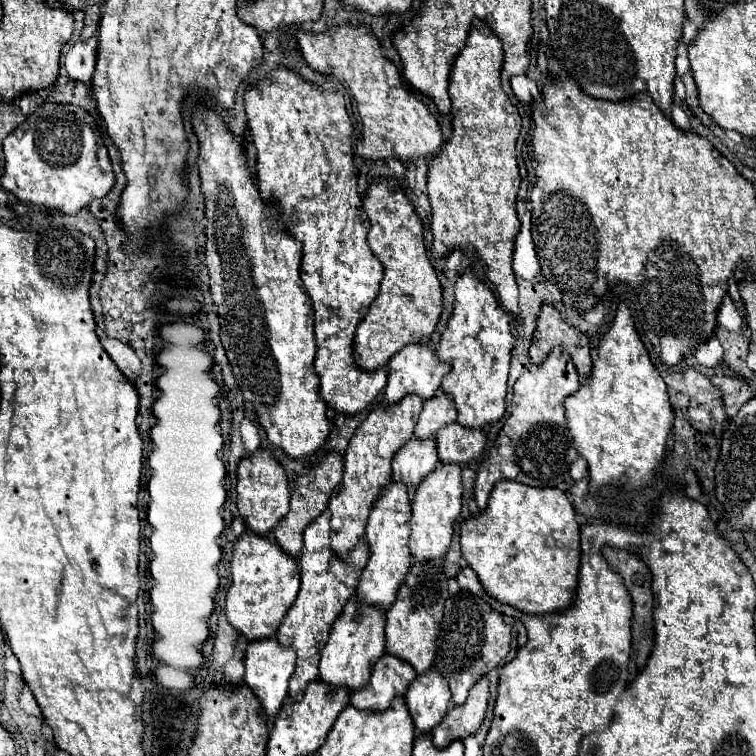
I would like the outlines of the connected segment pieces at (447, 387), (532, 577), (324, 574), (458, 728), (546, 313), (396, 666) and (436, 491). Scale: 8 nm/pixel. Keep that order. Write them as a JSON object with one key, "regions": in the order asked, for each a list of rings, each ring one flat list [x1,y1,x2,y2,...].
{"regions":[[[470,270,454,286,456,302,448,326,438,344,438,358,450,364,450,374,442,382,444,394,448,394,458,410,458,422,466,428,486,428,496,422,506,412,506,382,510,368,510,318,498,304,494,292,480,280,474,278]],[[514,480,496,482,488,508,460,524,460,546,468,566,478,574,482,588,502,604,524,614,566,610,576,596,580,568,580,524,576,510,560,488,530,488]],[[328,510,322,512,312,524,306,526,304,548,302,548,302,556,298,560,300,578,302,578,300,592,298,592,298,598,296,598,292,610,288,610,284,622,280,624,280,628,276,632,276,640,280,642,280,646,288,646,288,648,292,646,298,654,296,670,290,678,290,690,288,690,290,698,300,700,308,682,318,680,320,652,326,646,332,624,338,620,346,602,356,592,356,586,358,586,358,580,366,566,366,560,368,560,366,540,360,540,356,544,356,548,350,554,350,560,340,560,332,554,330,536,328,536]],[[482,678,472,690,468,700,462,706,454,706,448,712,448,718,432,730,432,742,436,748,446,748,454,740,464,740,470,734,476,734,480,728,488,704,488,680]],[[544,304,538,316,538,324,534,330,534,338,532,338,532,346,530,346,530,360,532,364,542,364,544,358,550,354,552,348,560,346,566,354,570,354,578,374,580,374,580,382,590,378,592,372,592,360,590,360,590,346,588,346,588,338,568,326,558,310,550,304]],[[382,656,364,690,352,694,350,704,358,710,386,712,396,696,404,696,408,686,416,680,416,672,398,658]],[[436,466,436,470,424,478,420,490,414,494,412,502,412,520,410,520,410,552,416,564,428,564,446,556,452,534,454,522,460,516,462,506,462,488,460,488,460,466]]]}

